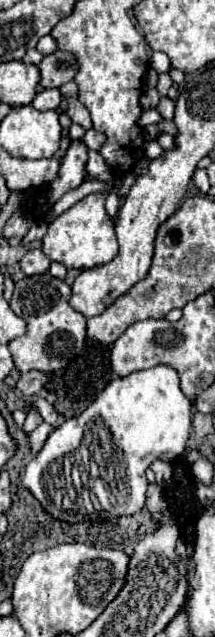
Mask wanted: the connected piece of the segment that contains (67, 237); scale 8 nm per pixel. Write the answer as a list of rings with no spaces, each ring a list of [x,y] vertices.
[[[89,194],[49,224],[49,230],[43,238],[43,252],[53,262],[63,264],[67,270],[91,270],[109,264],[117,256],[115,230],[111,218],[105,212],[105,198],[105,194]]]

